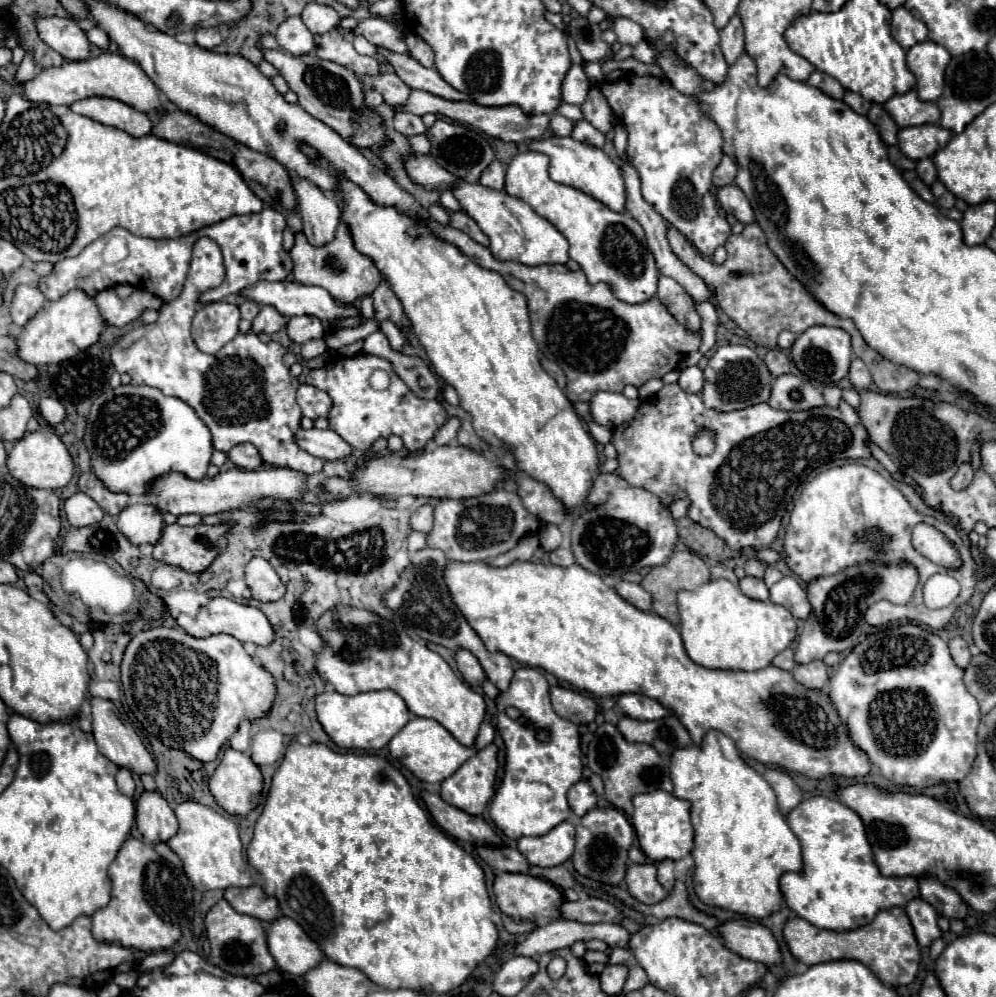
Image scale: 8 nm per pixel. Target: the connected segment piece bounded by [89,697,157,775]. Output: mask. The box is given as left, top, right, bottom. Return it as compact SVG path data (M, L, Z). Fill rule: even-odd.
M91 697L89 707L91 707L91 717L93 717L93 737L95 737L99 751L119 767L127 767L133 773L151 773L153 775L157 771L157 767L155 767L151 753L145 749L145 745L137 737L135 729L131 727L131 723L127 723L119 715L117 707L111 701L101 699L101 697Z

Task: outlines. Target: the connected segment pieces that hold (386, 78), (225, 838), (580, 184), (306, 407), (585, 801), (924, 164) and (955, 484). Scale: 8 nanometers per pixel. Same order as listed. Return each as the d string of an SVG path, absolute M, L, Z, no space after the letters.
M381 73L377 77L361 77L363 89L377 89L391 107L401 107L409 99L411 87L405 85L395 73Z
M185 801L175 807L175 815L179 819L179 831L173 835L167 845L173 853L179 855L185 875L191 879L195 891L209 889L227 889L227 887L249 887L253 881L247 871L247 863L243 861L243 845L239 839L237 825L195 801Z
M551 137L551 139L529 141L527 149L549 155L549 159L551 159L549 175L553 181L563 183L563 185L571 185L571 187L599 199L601 203L605 203L613 211L619 211L619 213L625 211L625 185L623 185L623 177L619 173L619 165L615 161L611 161L603 153L603 149L589 147L589 143L577 143L573 137L565 137L565 139Z
M299 385L297 389L297 403L303 411L303 417L309 419L319 419L319 417L327 417L329 409L331 409L331 399L325 391L319 391L311 385Z
M581 779L577 781L569 793L567 793L567 799L569 799L569 807L575 815L583 817L589 809L593 809L597 805L597 793L593 791L593 787L589 785L589 781Z
M921 159L917 161L917 175L921 177L921 181L925 185L931 185L935 179L937 179L937 171L935 171L935 165L931 159Z
M961 465L957 475L951 479L953 489L965 489L973 481L973 467L971 465Z

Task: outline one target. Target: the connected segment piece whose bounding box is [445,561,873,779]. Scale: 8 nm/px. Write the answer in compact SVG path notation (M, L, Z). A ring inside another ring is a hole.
M453 561L445 569L445 583L447 583L449 591L451 591L453 601L457 603L457 607L465 615L467 623L477 631L477 635L483 639L483 643L485 643L485 647L489 651L497 651L497 653L503 653L507 657L513 657L521 665L543 667L547 673L551 673L551 675L571 683L573 687L577 687L581 691L589 691L591 695L597 695L597 697L615 697L615 695L623 695L623 693L649 695L651 699L657 699L659 703L665 703L665 707L669 707L669 711L673 711L679 717L679 721L689 731L693 743L701 743L701 739L707 735L707 731L715 729L715 731L721 731L723 735L731 737L735 741L737 749L741 753L745 753L747 757L751 757L751 759L755 759L759 763L765 763L765 765L781 767L783 771L789 771L789 773L801 773L801 775L805 775L809 779L825 779L827 775L829 777L839 775L839 777L845 777L845 779L863 779L873 769L873 765L869 763L869 757L865 755L865 751L861 751L853 743L847 725L841 721L841 717L833 709L833 703L829 701L827 693L801 687L801 683L797 683L789 671L783 671L783 669L773 667L773 665L769 665L765 669L759 669L759 671L745 673L745 671L721 671L721 669L713 671L713 669L705 669L705 667L693 663L689 659L689 655L685 653L685 647L683 647L679 631L669 621L665 621L661 615L641 611L641 609L633 607L631 603L623 601L613 587L607 587L601 581L599 575L593 575L593 573L585 571L581 565L557 567L557 565L551 565L551 563L531 563L531 561L521 563L521 561L517 561L517 563L509 565L509 567L489 567L487 563L481 563L481 561L475 561L475 563L457 563L457 561Z

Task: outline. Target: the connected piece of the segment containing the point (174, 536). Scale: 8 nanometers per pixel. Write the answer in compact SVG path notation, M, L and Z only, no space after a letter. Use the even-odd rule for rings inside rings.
M217 523L217 525L195 525L195 527L183 527L183 525L167 525L163 529L161 541L153 547L153 557L157 561L163 561L173 567L181 567L187 573L203 573L205 569L211 567L211 563L219 557L221 553L221 543L225 543L227 533L231 531L229 523Z

